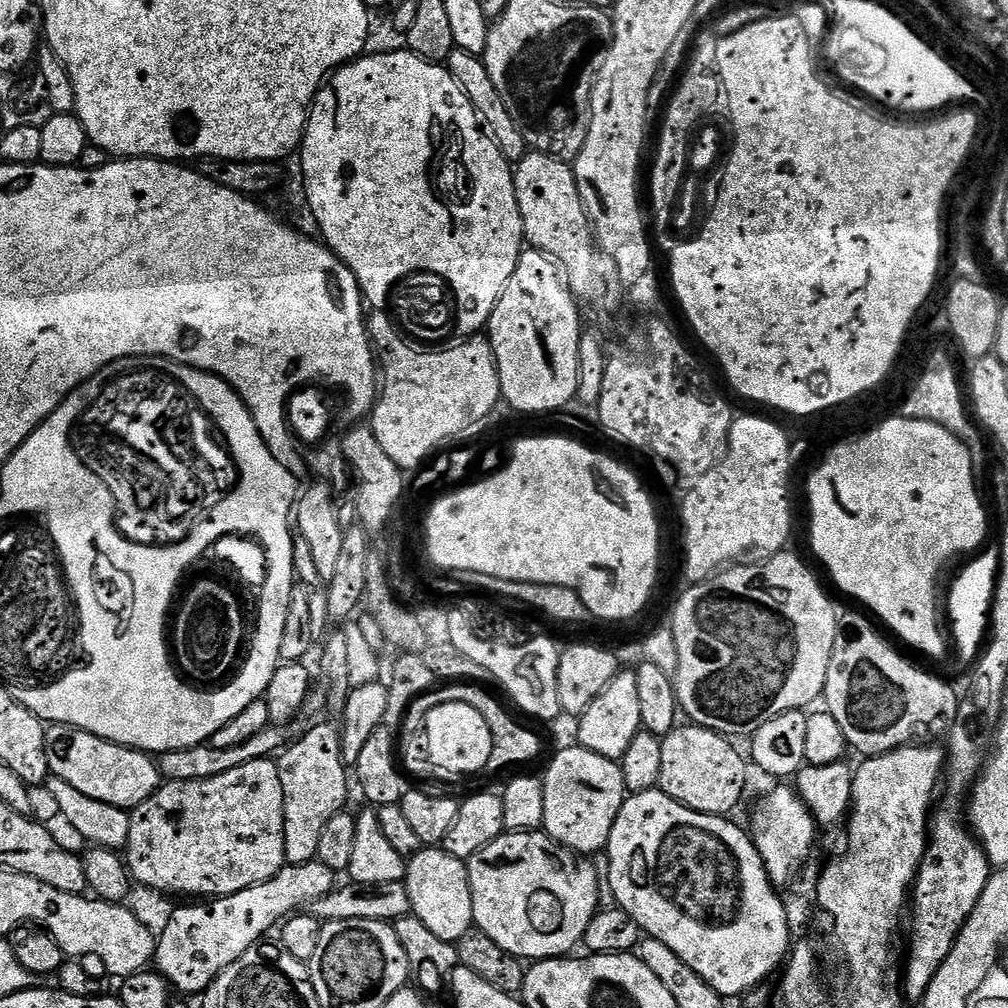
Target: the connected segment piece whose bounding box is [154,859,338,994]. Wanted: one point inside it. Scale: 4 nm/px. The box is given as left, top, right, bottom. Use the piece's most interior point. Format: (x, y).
(199, 942)

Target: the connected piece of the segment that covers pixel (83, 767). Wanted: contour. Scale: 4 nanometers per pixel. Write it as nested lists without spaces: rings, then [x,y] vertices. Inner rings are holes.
[[[68,724],[51,725],[44,737],[49,773],[74,786],[74,790],[86,794],[86,798],[98,798],[98,802],[131,810],[160,789],[160,766],[149,753],[103,740],[81,728],[71,728]]]

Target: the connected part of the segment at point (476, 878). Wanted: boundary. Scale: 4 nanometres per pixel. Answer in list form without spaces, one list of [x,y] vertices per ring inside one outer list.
[[[543,830],[534,832],[510,832],[505,831],[504,835],[499,836],[494,842],[490,842],[482,850],[478,850],[478,854],[474,854],[466,862],[468,866],[468,877],[470,878],[470,894],[472,895],[472,905],[474,906],[474,914],[472,915],[475,927],[481,932],[485,932],[490,938],[494,938],[494,942],[498,942],[498,946],[502,946],[502,950],[506,950],[510,954],[520,957],[525,962],[535,962],[538,960],[550,960],[553,958],[564,958],[577,947],[581,947],[586,930],[590,926],[590,922],[595,918],[600,904],[600,884],[602,888],[602,876],[596,873],[596,868],[591,864],[591,859],[584,858],[581,864],[576,864],[577,857],[573,855],[567,848],[561,848],[556,841],[548,837],[548,833]]]

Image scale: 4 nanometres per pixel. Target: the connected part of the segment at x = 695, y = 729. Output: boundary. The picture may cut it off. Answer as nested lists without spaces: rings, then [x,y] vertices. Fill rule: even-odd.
[[[677,726],[672,729],[669,736],[662,739],[662,778],[658,785],[659,791],[664,792],[674,802],[684,804],[690,810],[701,812],[707,816],[727,817],[740,804],[744,796],[744,787],[748,784],[748,768],[750,764],[747,759],[740,757],[740,752],[735,748],[729,737],[721,736],[720,733],[701,728],[699,726]]]

